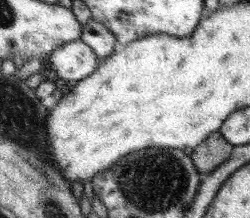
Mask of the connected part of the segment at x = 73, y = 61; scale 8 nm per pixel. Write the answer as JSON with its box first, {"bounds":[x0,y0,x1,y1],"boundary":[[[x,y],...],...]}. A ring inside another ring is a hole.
{"bounds":[47,39,99,82],"boundary":[[[82,39],[62,44],[47,57],[57,76],[66,82],[79,82],[93,74],[99,58]]]}

